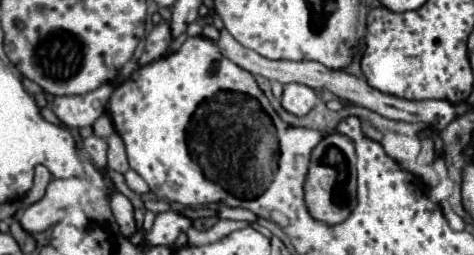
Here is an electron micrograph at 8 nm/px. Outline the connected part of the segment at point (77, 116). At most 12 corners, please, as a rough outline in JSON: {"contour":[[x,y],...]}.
{"contour":[[114,87],[56,97],[52,111],[66,127],[92,125]]}

